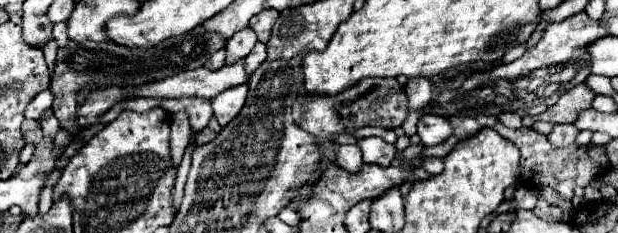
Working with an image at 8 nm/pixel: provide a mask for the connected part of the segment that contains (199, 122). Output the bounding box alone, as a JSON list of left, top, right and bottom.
[160,97,212,137]

